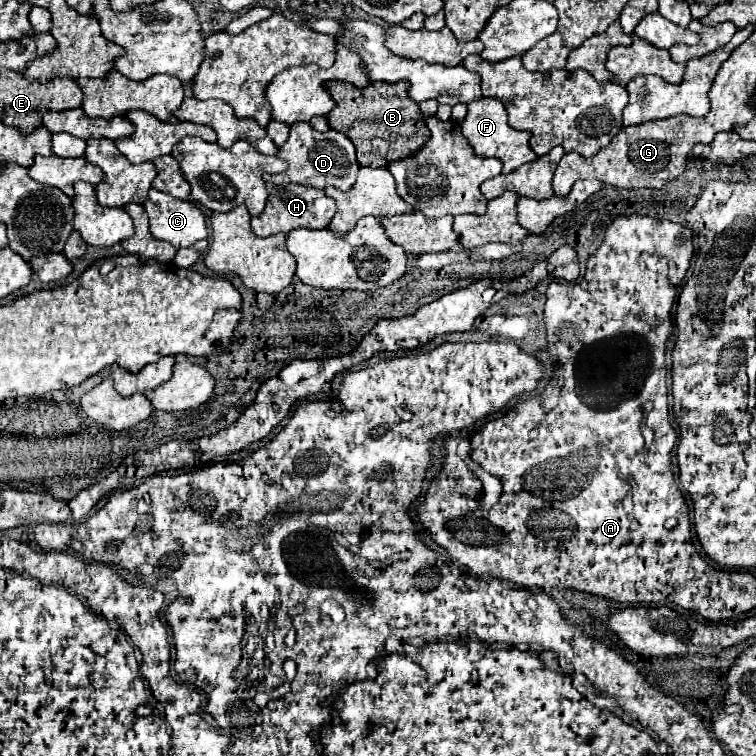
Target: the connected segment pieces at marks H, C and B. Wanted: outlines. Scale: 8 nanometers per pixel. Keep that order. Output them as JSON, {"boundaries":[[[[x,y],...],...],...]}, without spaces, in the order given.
{"boundaries":[[[[289,184],[289,186],[271,186],[267,206],[263,214],[251,218],[251,230],[257,236],[271,236],[277,232],[291,232],[295,228],[309,228],[309,230],[319,230],[329,224],[329,220],[335,214],[335,200],[325,196],[323,190],[317,190],[313,186],[299,186],[299,184]]],[[[149,190],[143,206],[149,214],[153,238],[165,240],[177,250],[207,238],[207,222],[195,202],[177,200],[159,190]]],[[[327,82],[325,88],[335,100],[335,110],[327,114],[329,128],[343,132],[355,144],[359,166],[375,164],[385,168],[393,160],[407,158],[429,140],[423,114],[407,96],[407,82],[369,82],[365,88],[355,88],[349,82]]]]}

